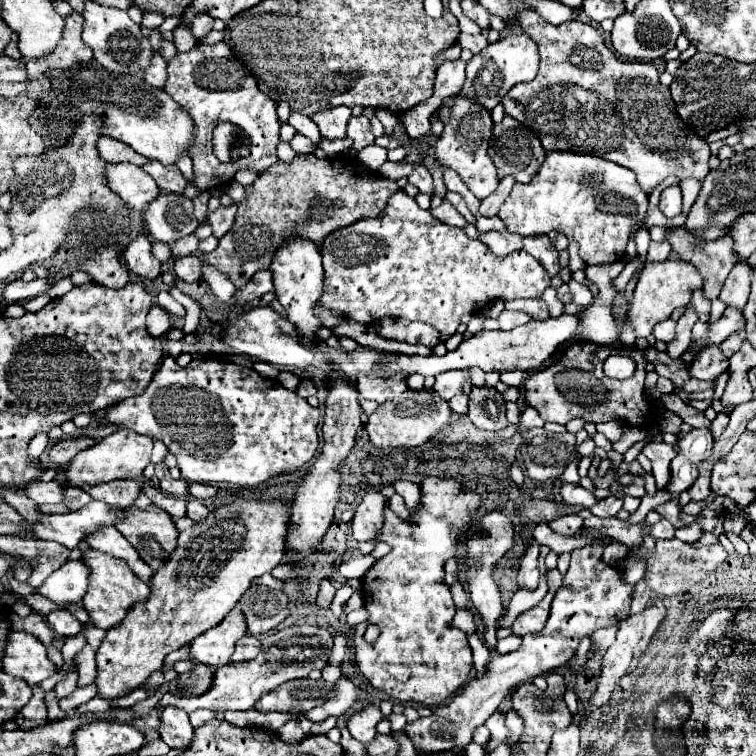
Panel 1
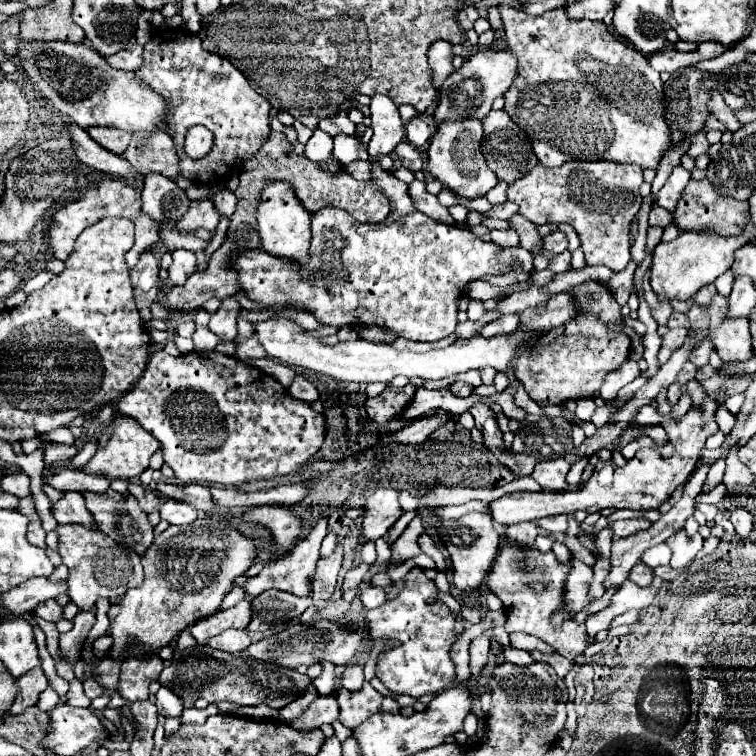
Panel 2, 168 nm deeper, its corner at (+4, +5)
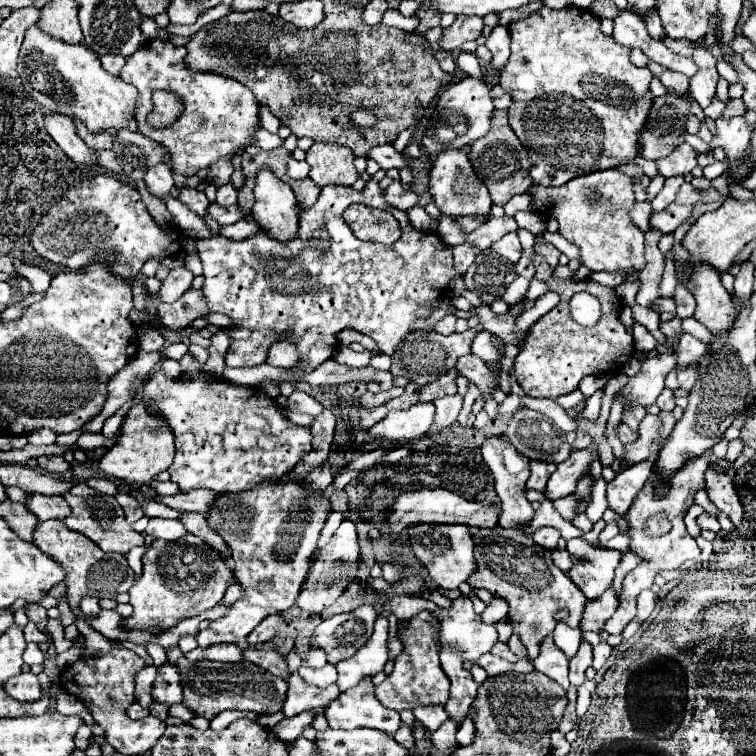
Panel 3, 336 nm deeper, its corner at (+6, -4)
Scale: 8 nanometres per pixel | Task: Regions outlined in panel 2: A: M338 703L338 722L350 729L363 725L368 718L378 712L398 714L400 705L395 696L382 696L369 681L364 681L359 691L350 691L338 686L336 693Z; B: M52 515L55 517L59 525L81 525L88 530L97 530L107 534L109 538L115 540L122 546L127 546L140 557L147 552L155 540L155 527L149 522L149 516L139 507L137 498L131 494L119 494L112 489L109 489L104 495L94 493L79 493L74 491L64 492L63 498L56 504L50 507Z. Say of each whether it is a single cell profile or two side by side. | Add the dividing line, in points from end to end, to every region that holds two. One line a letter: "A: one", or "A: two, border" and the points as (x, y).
A: one
B: two, border (83, 493), (82, 496), (85, 500), (86, 509), (98, 528)

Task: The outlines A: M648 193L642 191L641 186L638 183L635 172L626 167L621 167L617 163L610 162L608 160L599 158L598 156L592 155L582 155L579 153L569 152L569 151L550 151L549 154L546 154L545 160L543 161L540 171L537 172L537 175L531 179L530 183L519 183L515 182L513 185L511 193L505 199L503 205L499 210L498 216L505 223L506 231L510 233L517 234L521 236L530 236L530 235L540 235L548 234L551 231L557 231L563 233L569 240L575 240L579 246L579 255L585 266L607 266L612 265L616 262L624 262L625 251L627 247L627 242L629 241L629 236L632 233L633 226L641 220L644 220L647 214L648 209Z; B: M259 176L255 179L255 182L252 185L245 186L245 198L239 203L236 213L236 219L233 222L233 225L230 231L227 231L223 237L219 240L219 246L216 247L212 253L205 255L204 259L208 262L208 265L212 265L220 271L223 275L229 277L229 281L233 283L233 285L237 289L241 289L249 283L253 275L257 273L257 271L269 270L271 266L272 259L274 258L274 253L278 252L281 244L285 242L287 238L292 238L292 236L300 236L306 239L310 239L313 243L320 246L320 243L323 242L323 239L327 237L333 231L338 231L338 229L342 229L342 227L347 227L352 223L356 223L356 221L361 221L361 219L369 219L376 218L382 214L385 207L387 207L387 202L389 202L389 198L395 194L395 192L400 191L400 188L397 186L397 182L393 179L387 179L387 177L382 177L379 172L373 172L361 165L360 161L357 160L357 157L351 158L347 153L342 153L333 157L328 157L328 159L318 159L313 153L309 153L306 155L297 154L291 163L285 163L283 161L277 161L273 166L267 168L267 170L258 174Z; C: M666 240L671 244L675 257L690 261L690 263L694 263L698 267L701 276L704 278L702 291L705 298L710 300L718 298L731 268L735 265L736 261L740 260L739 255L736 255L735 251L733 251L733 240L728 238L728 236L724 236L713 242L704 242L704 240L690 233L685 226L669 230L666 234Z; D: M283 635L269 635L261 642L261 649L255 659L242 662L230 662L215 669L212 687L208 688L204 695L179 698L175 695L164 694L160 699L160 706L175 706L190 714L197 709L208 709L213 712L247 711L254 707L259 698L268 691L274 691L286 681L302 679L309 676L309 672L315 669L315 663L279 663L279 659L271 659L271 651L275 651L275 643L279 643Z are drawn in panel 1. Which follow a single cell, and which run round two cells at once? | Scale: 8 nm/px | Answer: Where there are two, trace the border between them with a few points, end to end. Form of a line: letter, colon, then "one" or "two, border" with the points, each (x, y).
A: one
B: one
C: one
D: one

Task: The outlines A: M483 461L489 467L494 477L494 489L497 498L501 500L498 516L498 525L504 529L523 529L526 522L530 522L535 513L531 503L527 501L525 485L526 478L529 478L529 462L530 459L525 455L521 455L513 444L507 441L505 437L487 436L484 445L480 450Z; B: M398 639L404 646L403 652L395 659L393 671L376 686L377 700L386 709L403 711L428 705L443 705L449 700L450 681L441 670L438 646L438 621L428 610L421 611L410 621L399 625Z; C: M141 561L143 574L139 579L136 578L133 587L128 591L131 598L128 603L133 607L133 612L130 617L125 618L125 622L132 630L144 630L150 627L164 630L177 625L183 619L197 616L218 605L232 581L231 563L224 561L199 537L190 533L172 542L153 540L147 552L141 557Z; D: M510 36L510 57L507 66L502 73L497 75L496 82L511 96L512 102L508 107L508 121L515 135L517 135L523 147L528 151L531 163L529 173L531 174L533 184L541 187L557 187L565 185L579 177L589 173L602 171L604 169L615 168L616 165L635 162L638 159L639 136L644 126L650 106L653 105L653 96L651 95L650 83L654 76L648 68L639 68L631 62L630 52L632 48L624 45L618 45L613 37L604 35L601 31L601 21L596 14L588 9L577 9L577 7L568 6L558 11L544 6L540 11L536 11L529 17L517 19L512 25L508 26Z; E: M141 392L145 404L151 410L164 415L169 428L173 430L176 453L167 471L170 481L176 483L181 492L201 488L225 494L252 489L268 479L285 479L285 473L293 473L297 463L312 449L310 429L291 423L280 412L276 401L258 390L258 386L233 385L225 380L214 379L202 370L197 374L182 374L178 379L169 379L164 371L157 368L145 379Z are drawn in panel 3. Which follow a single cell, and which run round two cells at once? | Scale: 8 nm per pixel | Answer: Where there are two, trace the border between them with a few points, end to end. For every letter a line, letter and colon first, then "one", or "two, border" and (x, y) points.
A: one
B: one
C: one
D: one
E: one

